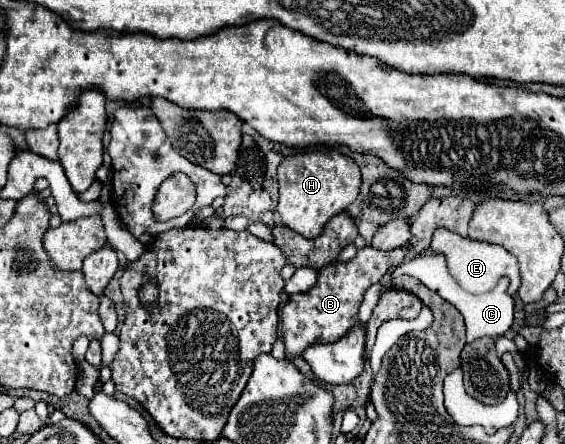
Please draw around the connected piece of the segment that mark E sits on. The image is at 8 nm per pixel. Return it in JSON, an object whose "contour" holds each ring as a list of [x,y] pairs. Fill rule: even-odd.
{"contour":[[[436,230],[434,238],[432,238],[432,252],[446,256],[450,274],[468,292],[482,293],[491,291],[502,276],[506,276],[510,280],[510,284],[514,286],[514,294],[516,294],[518,286],[520,286],[518,262],[502,246],[494,246],[494,244],[488,244],[488,242],[476,242],[476,240],[470,240],[470,238],[462,238],[458,234],[450,232],[450,230]]]}

